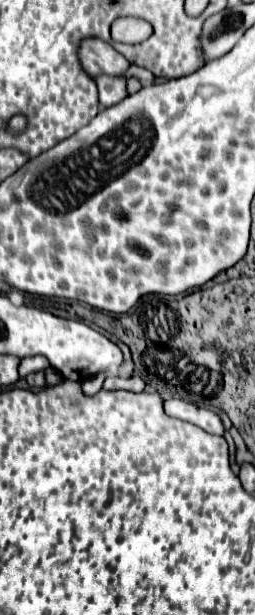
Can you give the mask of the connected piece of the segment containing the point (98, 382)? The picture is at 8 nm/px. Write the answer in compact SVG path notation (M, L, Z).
M99 374L99 376L93 376L93 378L85 380L85 382L83 382L83 386L81 386L83 394L87 394L87 396L95 396L95 394L101 390L103 380L105 380L105 374Z

